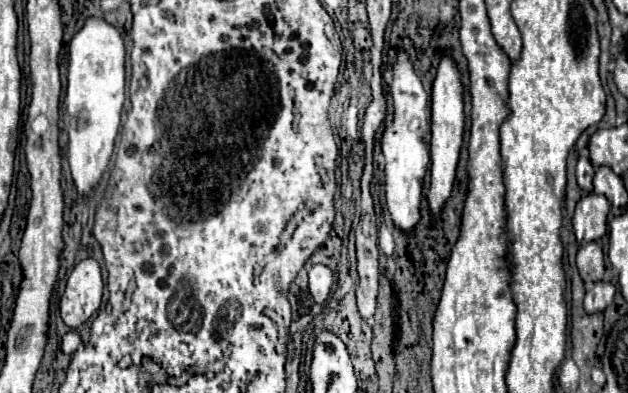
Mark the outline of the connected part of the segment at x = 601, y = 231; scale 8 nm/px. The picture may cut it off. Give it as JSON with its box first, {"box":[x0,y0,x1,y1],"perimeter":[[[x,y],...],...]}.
{"box":[572,194,610,242],"perimeter":[[[586,194],[576,204],[576,212],[572,218],[574,234],[578,242],[594,242],[606,234],[606,216],[610,204],[606,198],[598,194]]]}

